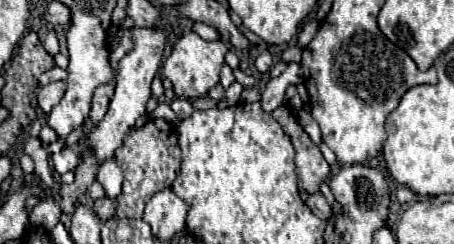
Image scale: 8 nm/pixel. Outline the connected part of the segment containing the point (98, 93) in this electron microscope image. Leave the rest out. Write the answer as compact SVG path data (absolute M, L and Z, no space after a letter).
M103 84L103 86L99 86L95 90L95 94L93 94L93 106L91 106L91 114L89 114L89 120L91 120L93 126L97 126L103 120L107 108L109 108L111 96L113 96L113 84Z

